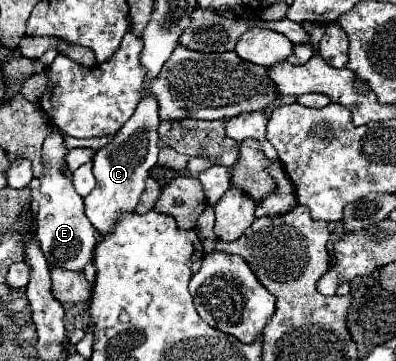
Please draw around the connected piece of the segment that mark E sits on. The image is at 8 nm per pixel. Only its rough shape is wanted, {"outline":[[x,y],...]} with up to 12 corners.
{"outline":[[45,138],[35,238],[51,266],[83,270],[101,240]]}

